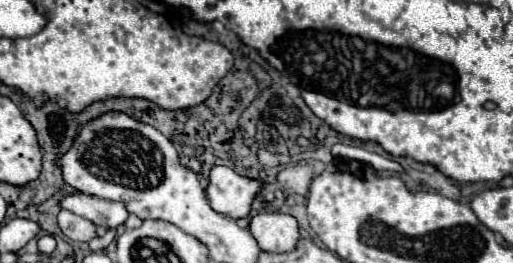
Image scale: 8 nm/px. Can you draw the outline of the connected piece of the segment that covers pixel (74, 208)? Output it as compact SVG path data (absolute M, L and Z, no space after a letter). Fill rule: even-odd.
M86 193L66 195L60 201L60 207L68 209L80 217L86 217L88 221L92 221L96 225L104 225L106 229L116 229L128 217L128 211L126 211L126 207L122 207L122 203L98 199L98 197L86 195Z

